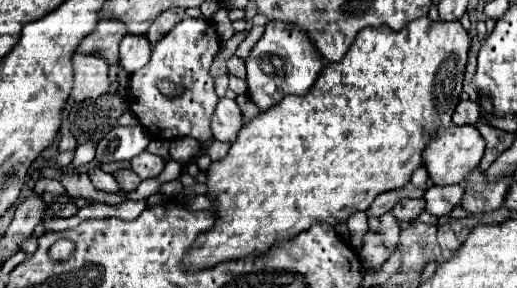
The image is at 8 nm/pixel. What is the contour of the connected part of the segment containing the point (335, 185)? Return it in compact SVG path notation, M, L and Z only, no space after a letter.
M420 17L416 21L412 21L410 25L406 25L406 29L402 29L400 33L388 29L388 27L366 27L356 35L356 41L352 43L352 47L348 49L348 53L344 55L342 61L338 63L328 63L322 73L318 75L316 83L312 85L312 89L304 95L286 95L282 99L280 105L270 107L268 111L260 113L256 119L252 119L248 125L244 125L244 129L240 131L238 139L232 143L228 155L220 161L212 161L210 169L208 169L208 193L206 197L212 199L216 203L216 221L214 225L200 233L194 241L194 245L186 251L186 257L182 257L182 267L188 271L202 271L226 261L234 261L234 259L246 259L246 257L258 257L268 253L268 249L272 249L274 243L282 243L282 241L290 241L294 239L298 233L310 229L314 223L328 223L328 225L336 225L336 223L346 223L350 213L356 211L366 211L372 201L376 199L376 195L386 193L386 191L394 191L402 185L406 185L412 177L412 173L422 167L422 151L428 147L430 139L444 127L452 125L452 113L460 101L460 93L462 93L462 79L464 79L464 67L466 67L466 53L470 47L470 35L464 31L464 27L460 25L460 21L448 21L448 23L440 23L434 21L430 23L428 17Z

